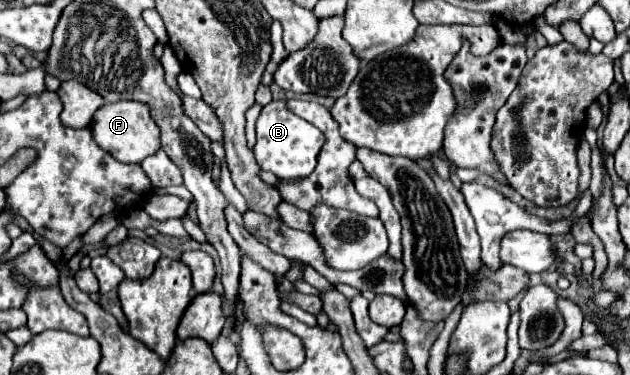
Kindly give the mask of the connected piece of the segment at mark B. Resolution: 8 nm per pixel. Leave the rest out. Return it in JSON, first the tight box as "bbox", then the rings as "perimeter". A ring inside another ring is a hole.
{"bbox":[253,100,325,178],"perimeter":[[[277,100],[263,106],[257,118],[257,144],[253,152],[261,168],[271,170],[279,178],[297,178],[311,174],[323,142],[325,138],[315,126],[287,110],[285,100]]]}

